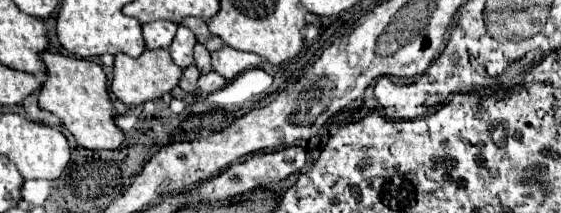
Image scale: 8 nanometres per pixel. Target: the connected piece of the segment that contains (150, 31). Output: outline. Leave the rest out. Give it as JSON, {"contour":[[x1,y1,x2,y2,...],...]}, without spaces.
{"contour":[[155,21,143,25,143,37,147,49,167,49,173,43,175,33,177,33,177,25,169,21]]}

